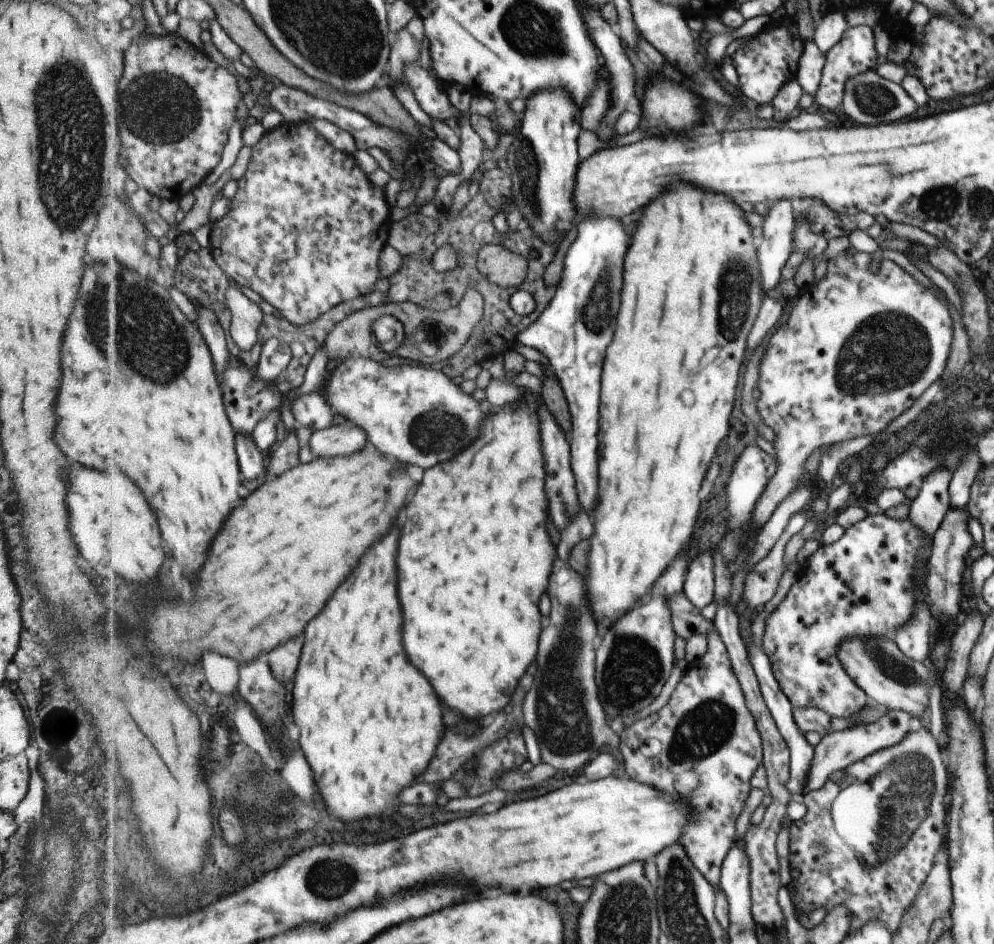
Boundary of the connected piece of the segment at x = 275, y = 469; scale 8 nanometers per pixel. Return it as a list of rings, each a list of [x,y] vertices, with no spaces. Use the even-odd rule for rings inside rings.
[[[296,429],[286,436],[268,456],[267,473],[269,477],[275,478],[285,474],[288,470],[299,465],[299,454],[301,445]]]

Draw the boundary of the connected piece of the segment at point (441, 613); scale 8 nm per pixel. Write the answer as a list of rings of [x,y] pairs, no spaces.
[[[527,390],[519,402],[515,404],[509,404],[505,408],[501,408],[499,412],[495,412],[491,418],[485,420],[483,428],[481,428],[481,436],[475,444],[471,444],[467,450],[461,452],[461,456],[455,456],[453,460],[449,462],[443,462],[431,470],[427,470],[425,474],[425,480],[419,484],[419,490],[413,498],[413,502],[407,506],[407,520],[405,516],[401,516],[403,520],[403,552],[399,552],[399,572],[403,572],[403,608],[407,608],[407,628],[405,628],[405,636],[407,636],[407,654],[411,656],[411,660],[415,660],[415,666],[417,668],[423,668],[423,672],[427,672],[427,676],[431,676],[431,684],[435,684],[435,688],[439,688],[439,696],[443,696],[443,700],[451,706],[451,708],[457,708],[461,710],[465,716],[471,716],[473,721],[475,718],[485,718],[489,715],[495,714],[497,711],[504,709],[513,699],[513,692],[517,690],[521,678],[525,676],[529,664],[537,658],[537,650],[539,650],[539,636],[541,636],[541,610],[539,610],[539,602],[541,602],[541,596],[547,592],[549,588],[549,582],[551,582],[551,574],[553,574],[553,566],[555,566],[555,558],[557,558],[557,546],[555,542],[551,540],[551,534],[549,534],[549,496],[547,496],[547,490],[545,490],[545,478],[547,478],[547,470],[545,470],[545,458],[543,458],[543,446],[541,446],[541,418],[539,418],[539,408],[541,404],[533,398],[533,394]]]

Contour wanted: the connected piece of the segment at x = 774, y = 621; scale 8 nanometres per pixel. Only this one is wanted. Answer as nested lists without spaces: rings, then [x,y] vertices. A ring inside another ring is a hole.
[[[885,513],[878,515],[868,515],[859,522],[855,522],[849,528],[844,530],[843,536],[837,542],[830,545],[819,545],[817,550],[810,556],[802,566],[800,566],[795,582],[793,582],[785,596],[785,599],[777,606],[777,609],[771,614],[766,621],[765,634],[763,635],[763,650],[772,660],[772,672],[779,688],[783,694],[790,700],[793,707],[813,707],[818,708],[828,714],[830,718],[847,718],[862,709],[862,706],[868,704],[869,697],[854,683],[854,679],[842,667],[838,659],[839,643],[849,636],[873,636],[885,635],[891,636],[897,627],[910,621],[910,616],[914,614],[914,600],[918,599],[916,594],[925,590],[924,576],[926,575],[926,560],[928,559],[930,548],[933,546],[932,537],[924,535],[919,528],[913,525],[909,520],[895,520],[892,517],[885,516]],[[915,579],[920,580],[920,586],[915,587]]]

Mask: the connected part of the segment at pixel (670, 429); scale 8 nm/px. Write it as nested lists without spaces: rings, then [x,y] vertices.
[[[679,182],[675,184],[675,188],[663,192],[655,202],[651,202],[647,206],[647,210],[643,212],[641,220],[639,220],[639,226],[637,226],[637,232],[633,236],[635,240],[631,240],[631,248],[627,252],[627,268],[625,268],[625,286],[623,286],[623,308],[619,312],[619,328],[615,332],[615,340],[611,344],[611,348],[607,350],[607,364],[605,364],[605,370],[603,370],[603,448],[601,448],[601,462],[599,462],[599,472],[601,472],[601,488],[603,488],[603,504],[599,504],[599,508],[595,510],[595,520],[597,520],[597,532],[595,536],[591,538],[591,544],[593,544],[593,550],[591,550],[591,576],[589,576],[589,584],[587,584],[587,592],[591,596],[591,604],[593,604],[593,612],[595,616],[599,618],[601,614],[605,618],[617,618],[621,612],[627,612],[631,610],[651,588],[653,584],[657,582],[657,578],[667,570],[667,566],[681,554],[681,550],[685,548],[685,544],[689,542],[693,530],[695,530],[695,524],[697,524],[697,518],[699,518],[699,512],[701,512],[701,498],[699,498],[699,490],[703,486],[703,480],[707,476],[707,470],[719,450],[719,444],[723,442],[723,438],[729,434],[729,428],[731,428],[731,412],[735,408],[735,392],[739,388],[739,378],[741,378],[741,366],[745,362],[745,350],[748,350],[749,332],[753,330],[756,320],[758,319],[761,310],[761,304],[763,304],[763,296],[765,296],[764,288],[761,288],[763,284],[763,278],[761,278],[762,264],[760,258],[757,256],[757,246],[751,242],[753,236],[753,228],[747,220],[747,214],[745,210],[733,202],[729,196],[725,194],[717,194],[717,192],[705,192],[703,188],[697,188],[693,184],[685,184],[685,182]]]

